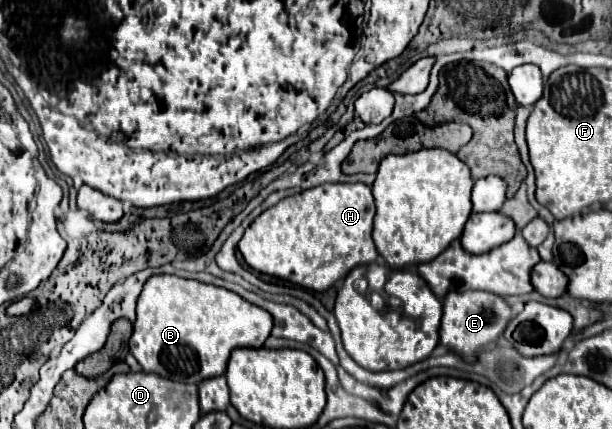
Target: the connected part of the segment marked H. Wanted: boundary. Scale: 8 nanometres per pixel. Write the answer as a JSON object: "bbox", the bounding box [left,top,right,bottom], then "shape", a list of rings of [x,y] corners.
{"bbox":[239,183,377,293],"shape":[[[327,183],[285,197],[263,211],[247,227],[239,241],[239,251],[251,269],[323,293],[351,269],[375,263],[377,249],[371,239],[373,217],[375,203],[369,185]]]}

